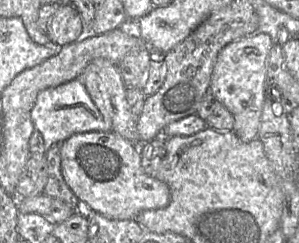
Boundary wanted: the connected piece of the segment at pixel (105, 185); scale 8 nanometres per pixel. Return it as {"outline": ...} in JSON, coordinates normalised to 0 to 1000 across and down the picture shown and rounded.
{"outline":[[[375,535],[247,551],[204,588],[201,626],[211,733],[288,868],[435,905],[482,864],[552,856],[569,831],[565,765],[482,708],[465,601]]]}

